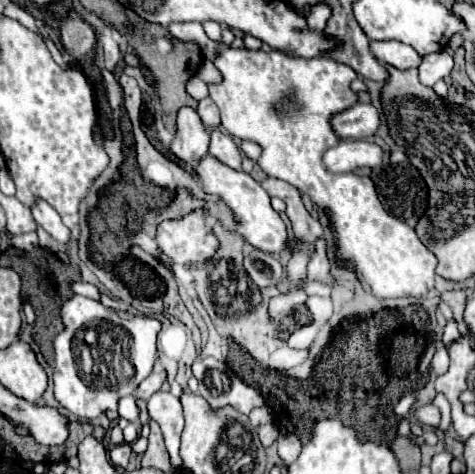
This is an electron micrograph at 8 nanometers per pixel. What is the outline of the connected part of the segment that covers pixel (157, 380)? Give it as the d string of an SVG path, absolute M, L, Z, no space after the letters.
M155 366L153 372L137 386L137 392L135 392L135 398L141 398L141 400L149 400L155 392L159 392L161 384L165 382L165 370L161 366Z

